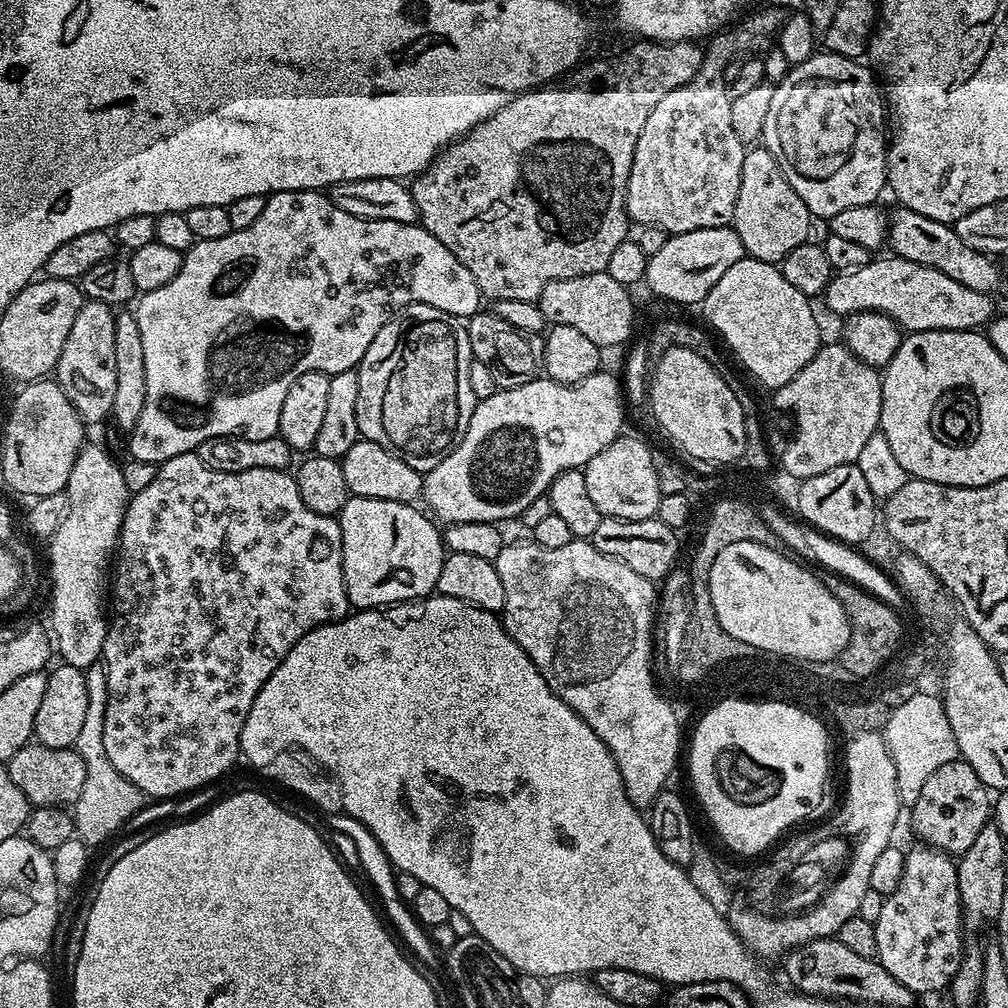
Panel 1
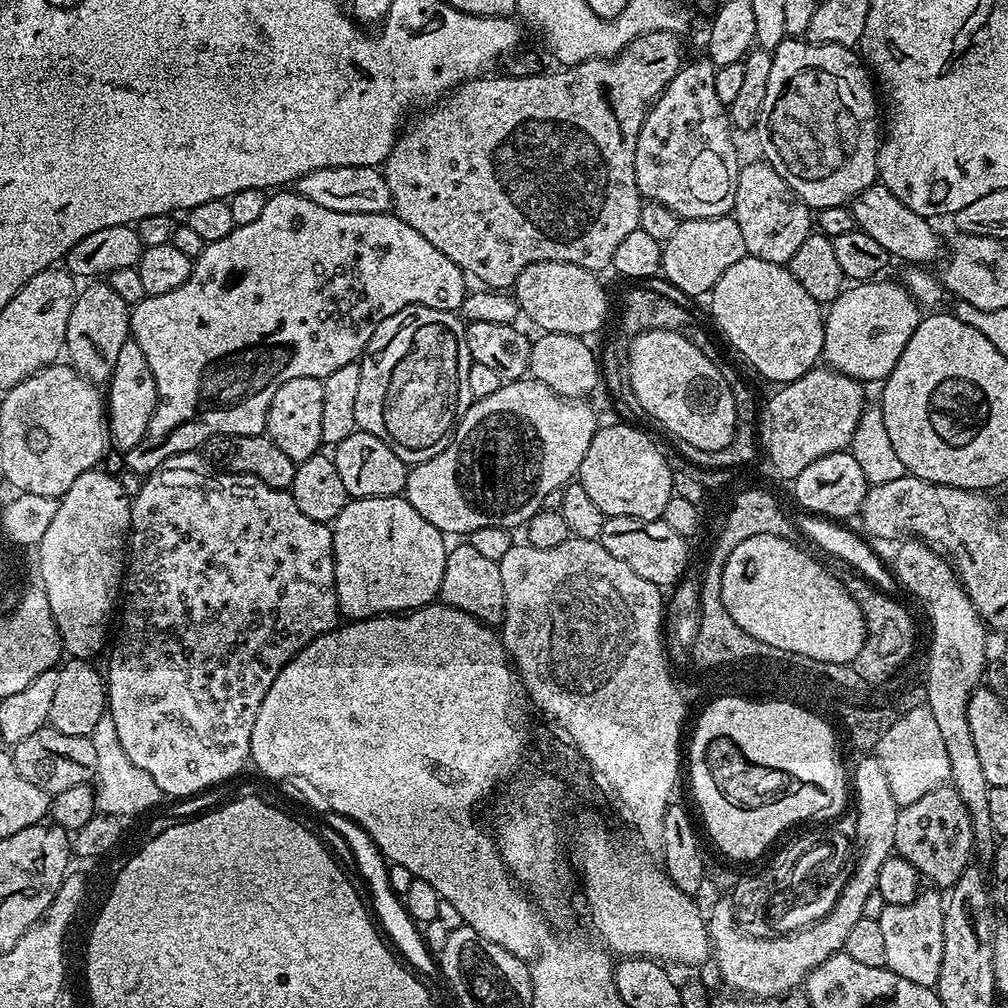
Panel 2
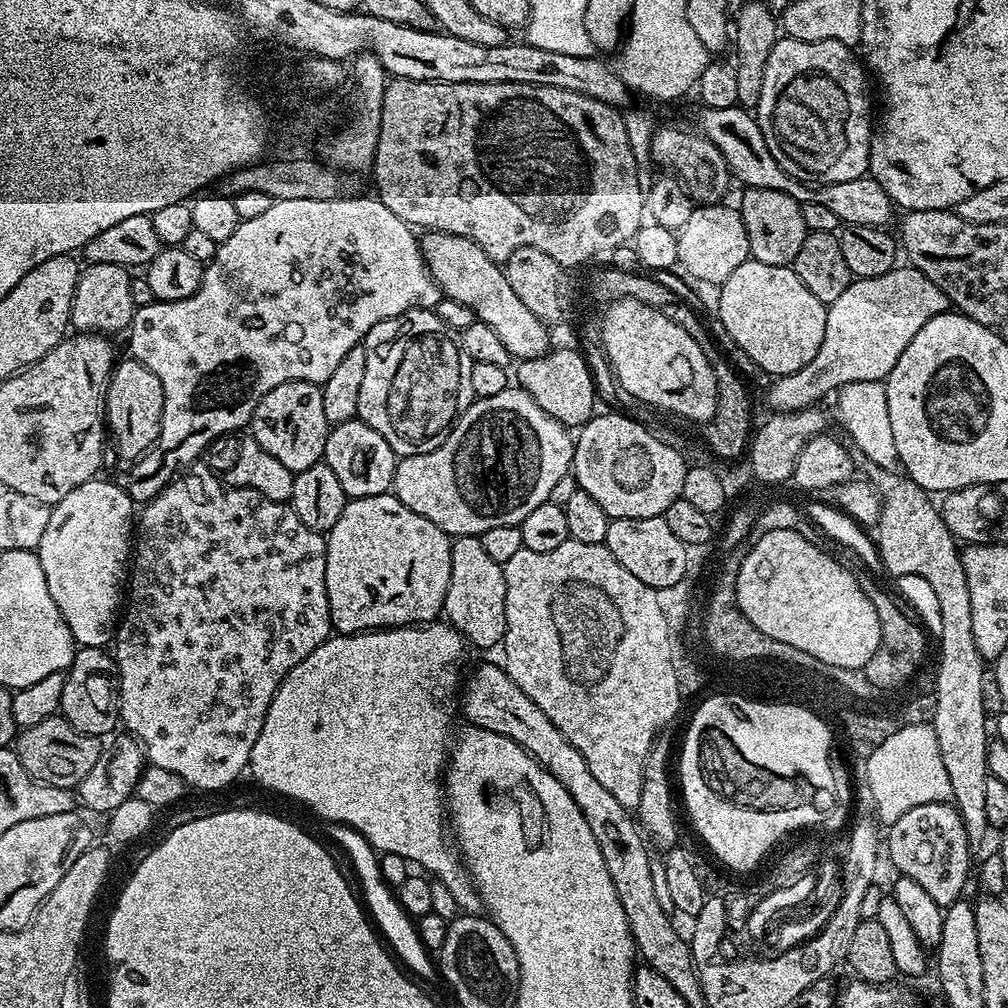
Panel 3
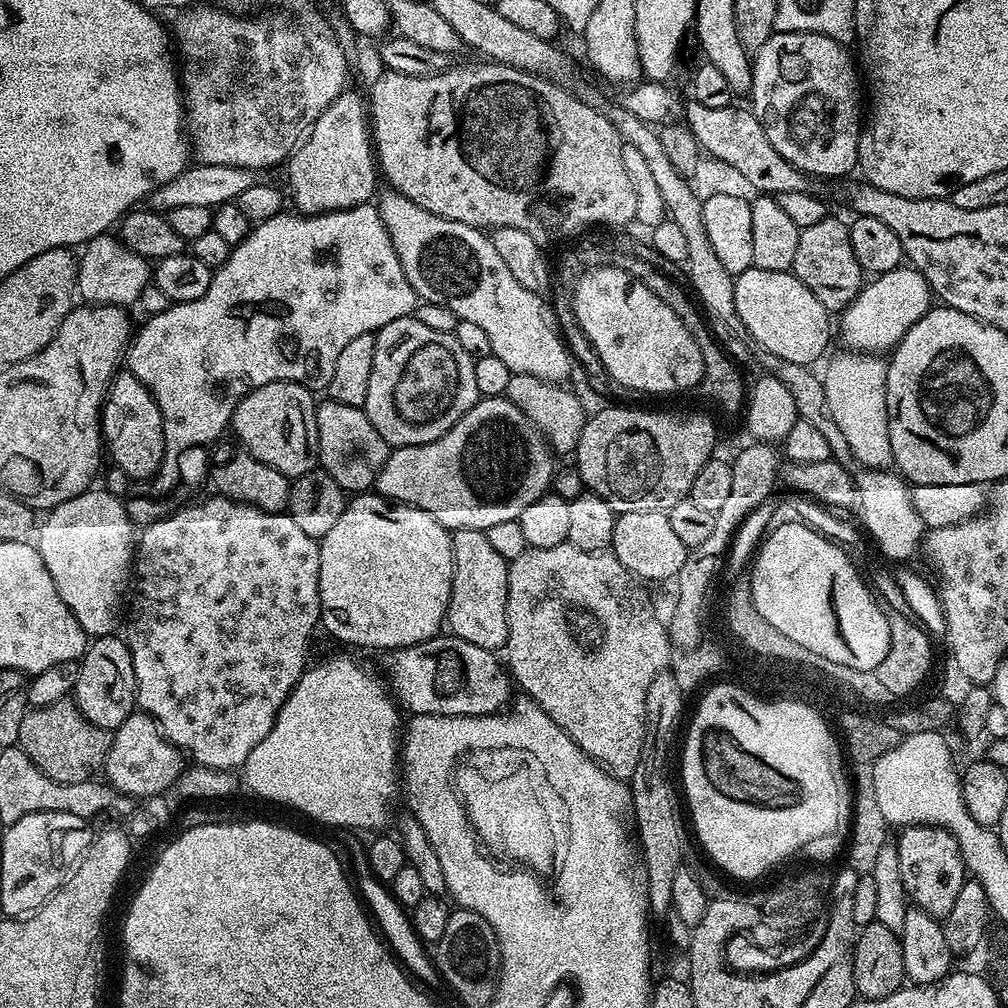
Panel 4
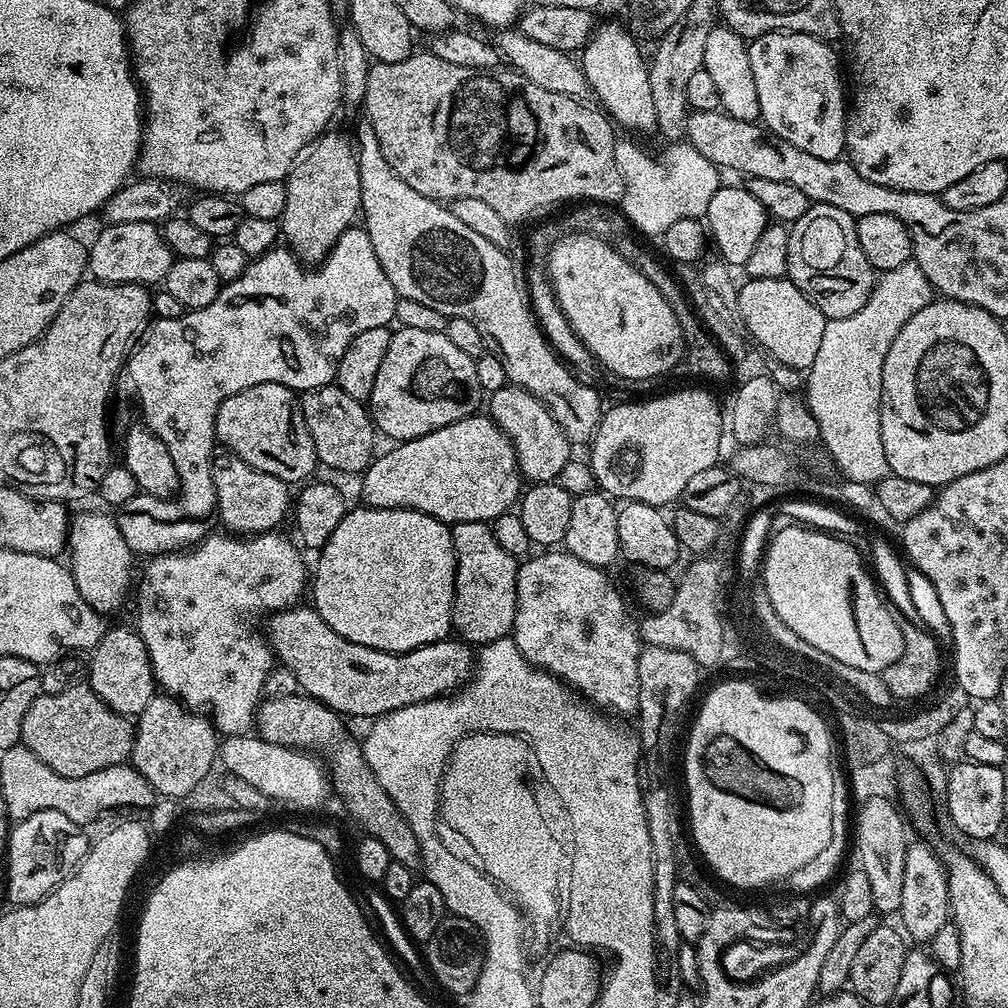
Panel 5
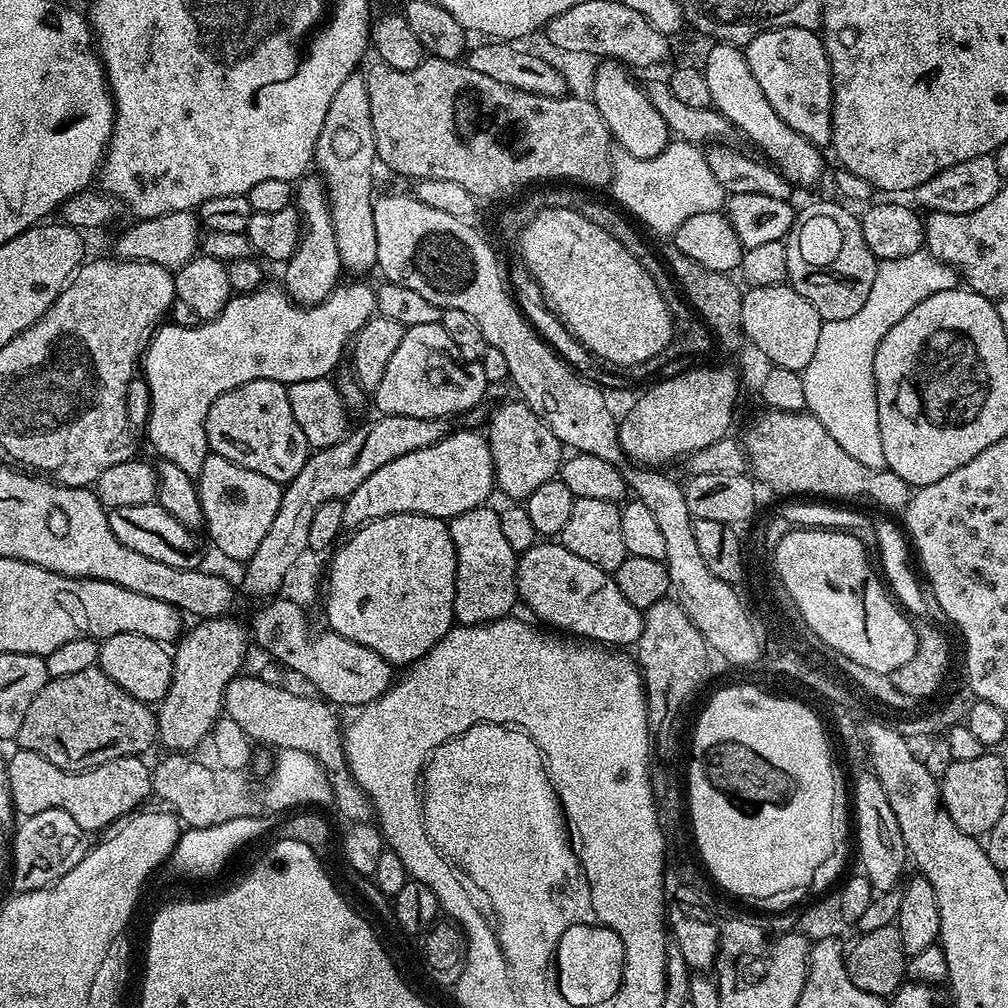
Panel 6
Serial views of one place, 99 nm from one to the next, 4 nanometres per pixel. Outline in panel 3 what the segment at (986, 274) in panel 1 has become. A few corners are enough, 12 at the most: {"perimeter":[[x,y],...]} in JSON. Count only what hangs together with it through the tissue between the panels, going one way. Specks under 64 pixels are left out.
{"perimeter":[[701,107],[699,131],[741,185],[819,202],[844,226],[884,228],[870,174],[813,186],[786,174],[749,109]]}

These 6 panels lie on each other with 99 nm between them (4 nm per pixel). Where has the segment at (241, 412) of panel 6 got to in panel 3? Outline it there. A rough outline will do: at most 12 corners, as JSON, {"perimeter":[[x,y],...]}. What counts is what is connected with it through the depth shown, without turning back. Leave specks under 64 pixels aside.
{"perimeter":[[287,380],[250,434],[293,474],[321,463],[330,425],[319,384]]}

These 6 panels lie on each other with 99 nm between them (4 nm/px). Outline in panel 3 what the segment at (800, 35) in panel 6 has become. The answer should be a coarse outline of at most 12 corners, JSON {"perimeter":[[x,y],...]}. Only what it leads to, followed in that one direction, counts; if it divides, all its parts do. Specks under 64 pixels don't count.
{"perimeter":[[777,39],[754,115],[774,162],[819,186],[868,172],[865,65]]}

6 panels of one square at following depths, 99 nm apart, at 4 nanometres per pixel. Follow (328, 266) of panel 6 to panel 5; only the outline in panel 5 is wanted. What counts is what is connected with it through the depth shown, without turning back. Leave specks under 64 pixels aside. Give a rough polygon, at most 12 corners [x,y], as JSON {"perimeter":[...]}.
{"perimeter":[[325,131],[284,180],[280,232],[308,266],[361,209],[355,147]]}

